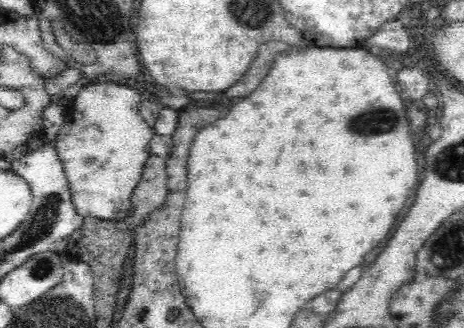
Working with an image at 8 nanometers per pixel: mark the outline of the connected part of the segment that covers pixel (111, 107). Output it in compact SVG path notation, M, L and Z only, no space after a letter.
M113 81L79 90L53 144L67 174L72 202L83 217L117 220L131 214L131 194L141 180L155 135L141 117L141 92Z

